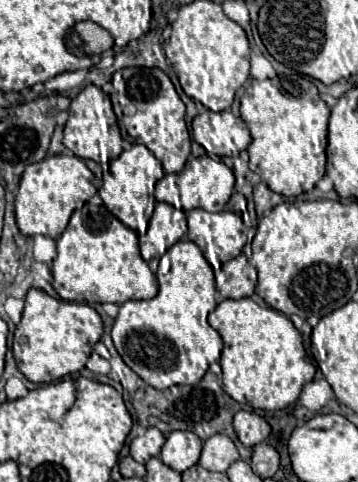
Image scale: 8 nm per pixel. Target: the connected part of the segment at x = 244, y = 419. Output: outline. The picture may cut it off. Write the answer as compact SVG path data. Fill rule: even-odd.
M240 410L236 416L234 416L234 422L232 422L234 430L236 430L236 436L240 438L240 442L248 448L264 442L270 434L270 426L268 422L258 416L256 412L246 412L246 410Z

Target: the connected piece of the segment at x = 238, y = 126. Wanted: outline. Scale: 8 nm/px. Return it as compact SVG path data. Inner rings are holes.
M204 112L192 120L194 140L212 156L238 156L250 144L250 132L232 112Z

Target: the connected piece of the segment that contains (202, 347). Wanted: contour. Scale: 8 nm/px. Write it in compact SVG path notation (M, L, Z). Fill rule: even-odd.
M180 240L159 259L156 272L158 294L150 300L130 300L120 306L120 314L112 326L112 340L122 360L152 388L164 390L174 384L196 384L212 362L220 360L222 338L208 324L206 316L216 308L216 284L212 266L204 260L200 248L190 240Z

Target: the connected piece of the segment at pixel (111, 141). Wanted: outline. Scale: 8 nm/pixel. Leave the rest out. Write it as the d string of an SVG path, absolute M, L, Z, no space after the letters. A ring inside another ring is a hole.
M94 84L86 86L72 102L68 108L68 122L64 126L64 146L68 150L72 150L76 156L80 156L82 160L94 160L102 166L108 166L116 156L120 156L122 148L122 136L118 130L116 116L113 111L110 98Z

